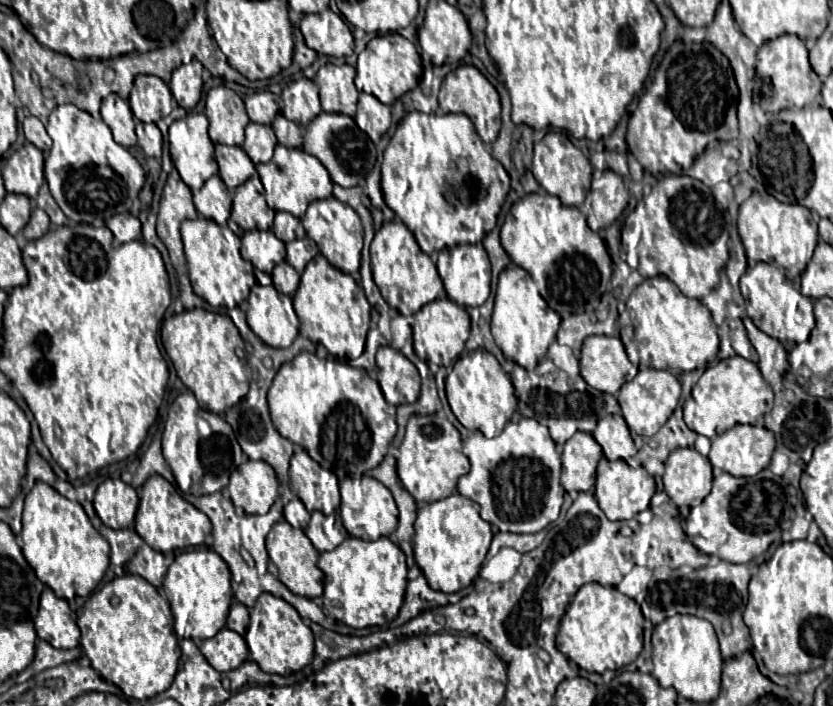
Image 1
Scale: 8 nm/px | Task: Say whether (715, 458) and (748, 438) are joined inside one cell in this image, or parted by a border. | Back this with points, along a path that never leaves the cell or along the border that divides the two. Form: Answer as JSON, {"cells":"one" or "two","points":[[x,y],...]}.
{"cells":"one","points":[[739,448],[748,443]]}

